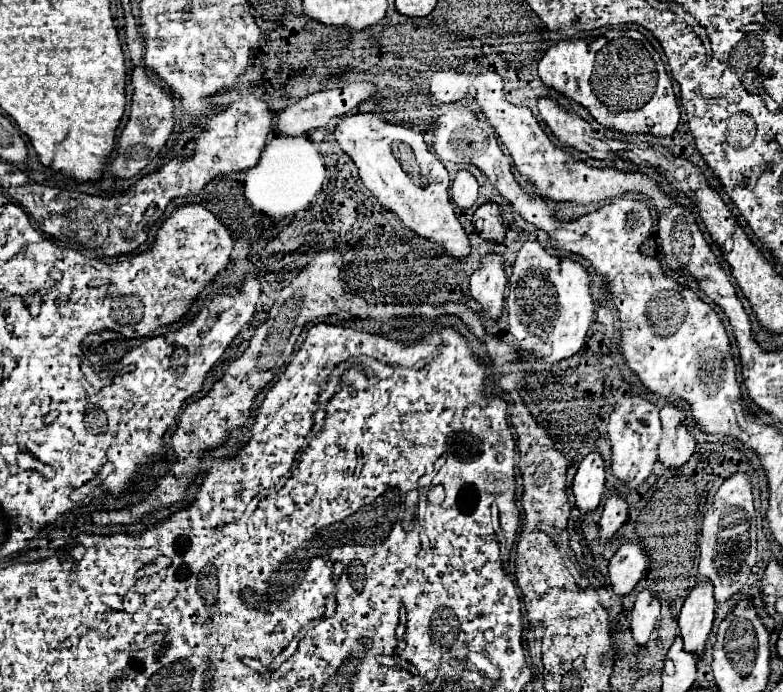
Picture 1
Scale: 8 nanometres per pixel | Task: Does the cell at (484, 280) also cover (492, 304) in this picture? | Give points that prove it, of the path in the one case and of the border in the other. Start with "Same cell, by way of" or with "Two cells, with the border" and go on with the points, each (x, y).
Same cell, by way of (488, 303)

